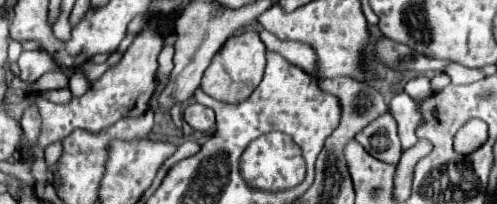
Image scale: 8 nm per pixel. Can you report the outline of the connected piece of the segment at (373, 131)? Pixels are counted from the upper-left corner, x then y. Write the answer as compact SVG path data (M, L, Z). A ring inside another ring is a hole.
M387 112L373 120L361 134L357 134L357 142L375 158L387 162L387 164L397 164L401 158L401 142L397 136L397 122L395 118Z

